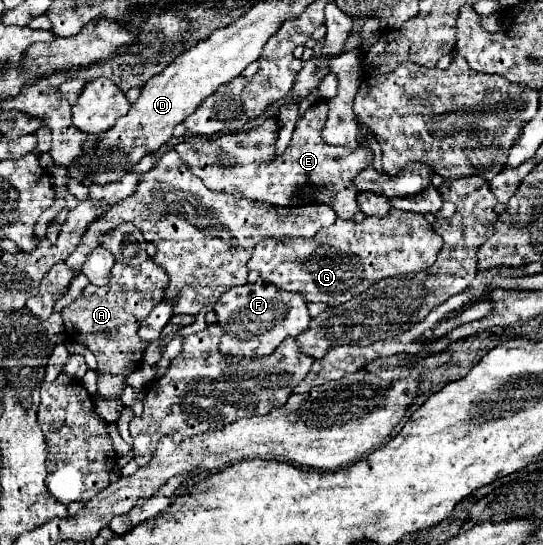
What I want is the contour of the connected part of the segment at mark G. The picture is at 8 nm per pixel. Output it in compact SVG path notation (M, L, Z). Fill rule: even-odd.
M393 209L385 217L367 217L363 223L337 219L331 227L327 227L327 231L319 231L319 235L311 239L287 239L287 243L281 243L277 239L263 239L255 247L247 269L257 271L261 279L285 291L301 291L307 301L321 301L331 307L337 307L359 295L361 291L367 291L375 281L383 277L407 275L429 269L435 263L435 257L441 247L443 239L431 229L431 225L421 213Z

